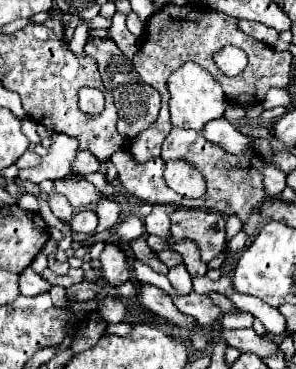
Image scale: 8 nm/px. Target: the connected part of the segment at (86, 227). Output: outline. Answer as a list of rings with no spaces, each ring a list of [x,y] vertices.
[[[93,210],[79,212],[79,214],[75,214],[75,216],[69,220],[69,226],[71,226],[71,232],[91,234],[91,232],[97,228],[97,214],[95,214]]]

